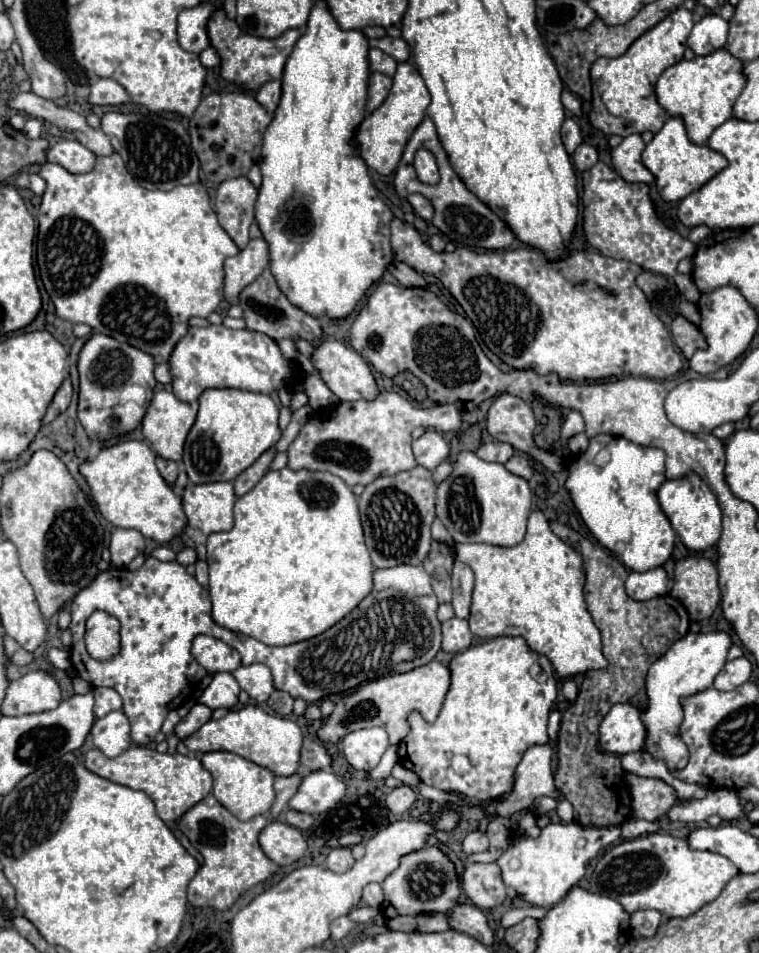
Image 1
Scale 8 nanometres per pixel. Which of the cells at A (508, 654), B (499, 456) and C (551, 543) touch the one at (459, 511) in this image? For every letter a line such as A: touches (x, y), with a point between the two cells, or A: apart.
A: apart
B: touches (486, 460)
C: touches (501, 545)

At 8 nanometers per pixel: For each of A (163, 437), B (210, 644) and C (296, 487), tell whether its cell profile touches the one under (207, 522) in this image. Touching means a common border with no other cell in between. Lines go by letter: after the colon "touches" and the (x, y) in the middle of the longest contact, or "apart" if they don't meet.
A: apart
B: apart
C: touches (233, 521)

